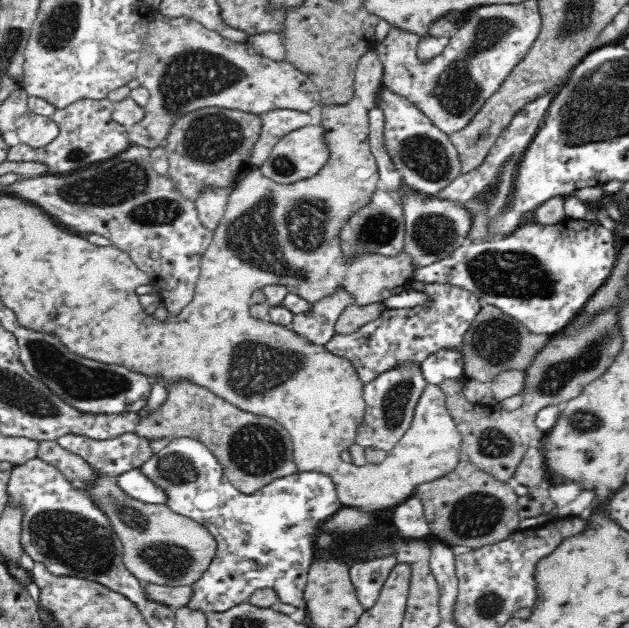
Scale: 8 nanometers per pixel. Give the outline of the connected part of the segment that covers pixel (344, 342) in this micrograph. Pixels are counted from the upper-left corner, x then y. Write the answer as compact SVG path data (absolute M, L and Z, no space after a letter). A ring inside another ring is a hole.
M427 283L423 291L433 297L433 304L429 306L429 309L423 309L421 306L386 308L379 318L363 324L357 330L350 331L349 334L333 333L325 346L333 353L345 355L351 359L364 383L373 380L381 374L381 371L403 361L417 361L421 364L430 352L441 347L460 350L462 336L481 310L481 299L467 290L439 283Z

